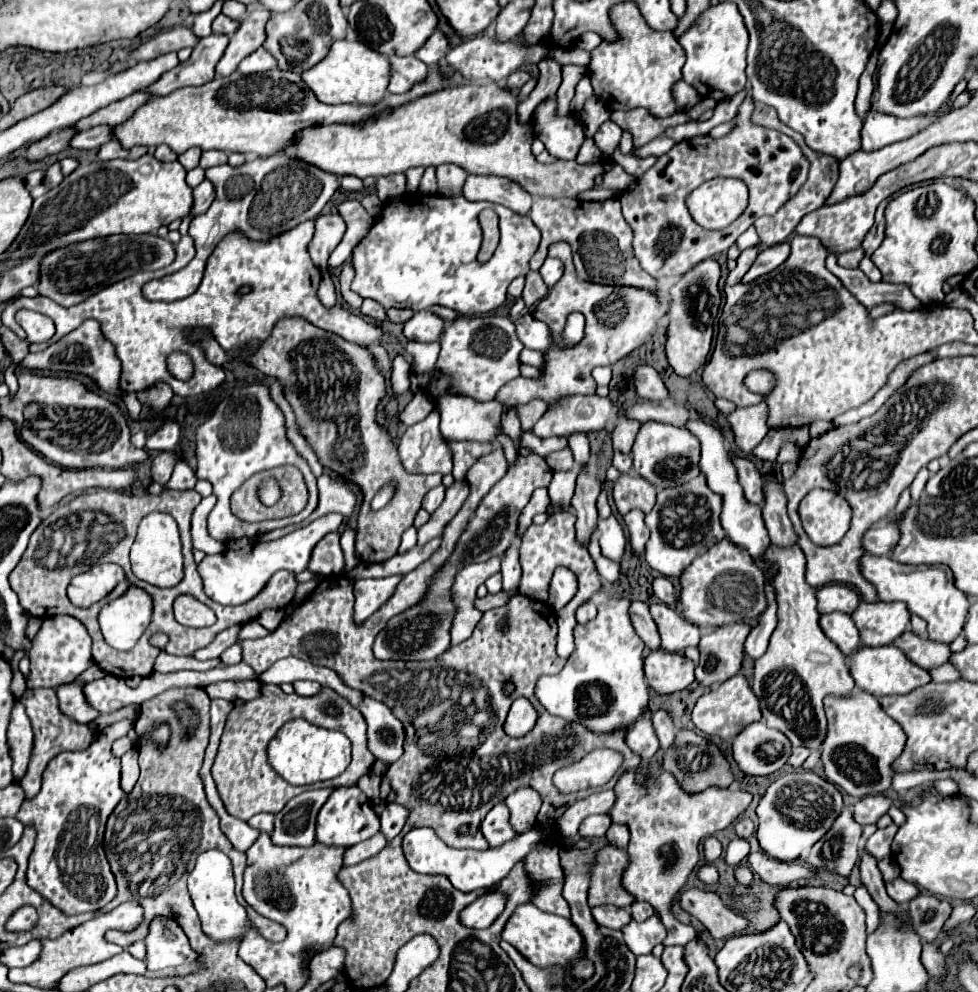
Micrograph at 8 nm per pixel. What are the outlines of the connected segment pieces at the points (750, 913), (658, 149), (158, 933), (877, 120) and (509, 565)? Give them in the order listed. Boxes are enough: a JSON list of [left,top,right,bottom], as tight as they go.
[[688,858,782,934],[632,136,676,158],[146,916,200,972],[862,112,940,152],[502,544,522,592]]

